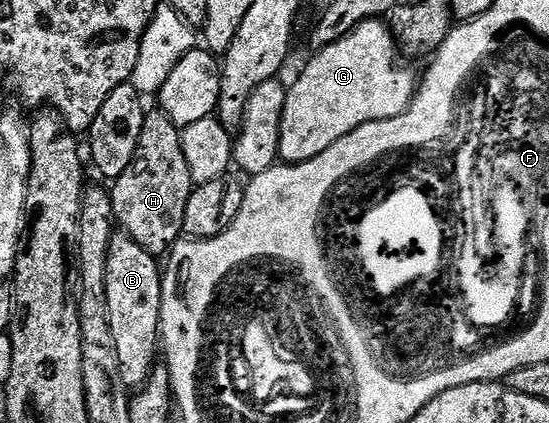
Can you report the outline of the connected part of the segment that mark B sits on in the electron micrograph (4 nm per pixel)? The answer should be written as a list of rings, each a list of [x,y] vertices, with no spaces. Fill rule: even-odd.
[[[112,234],[105,297],[109,297],[109,329],[113,329],[113,342],[117,344],[117,369],[121,369],[121,381],[129,389],[142,387],[157,365],[157,352],[161,347],[161,293],[165,282],[164,276],[159,276],[159,263],[156,256],[141,249],[128,235]]]

